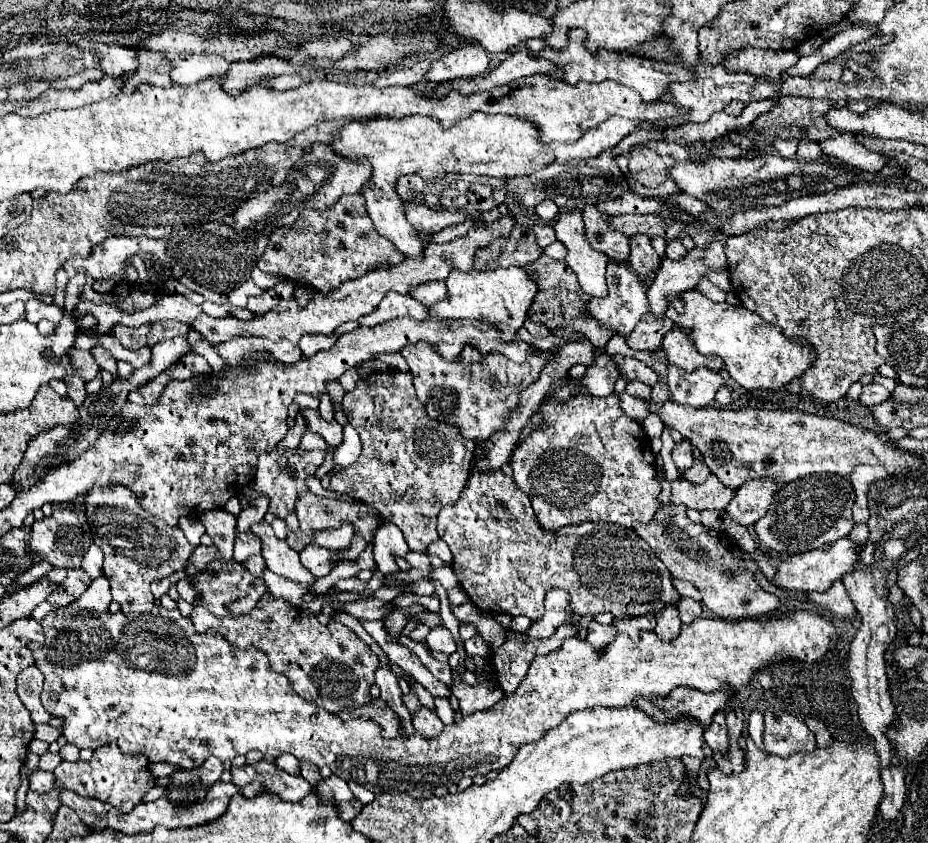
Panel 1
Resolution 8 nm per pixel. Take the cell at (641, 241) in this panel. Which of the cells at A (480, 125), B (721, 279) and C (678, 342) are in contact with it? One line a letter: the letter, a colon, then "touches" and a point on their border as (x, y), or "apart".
A: apart
B: apart
C: apart

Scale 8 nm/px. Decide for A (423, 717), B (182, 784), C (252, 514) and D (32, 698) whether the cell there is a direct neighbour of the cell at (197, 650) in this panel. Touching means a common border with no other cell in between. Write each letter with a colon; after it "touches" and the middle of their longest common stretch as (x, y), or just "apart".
A: touches (426, 735)
B: touches (201, 764)
C: apart
D: touches (41, 691)

